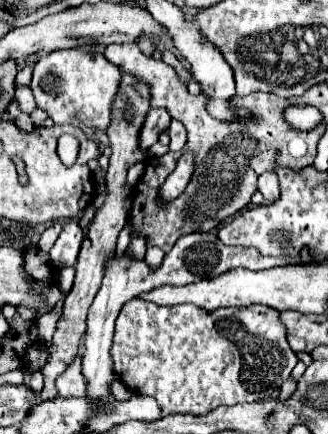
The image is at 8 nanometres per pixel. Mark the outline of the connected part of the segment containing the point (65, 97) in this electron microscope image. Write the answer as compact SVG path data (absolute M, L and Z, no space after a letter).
M67 49L53 51L35 63L31 91L35 95L37 107L43 109L55 125L73 123L77 119L87 127L105 131L111 123L111 107L119 91L119 83L119 67L109 63L103 55L93 55L83 49Z

